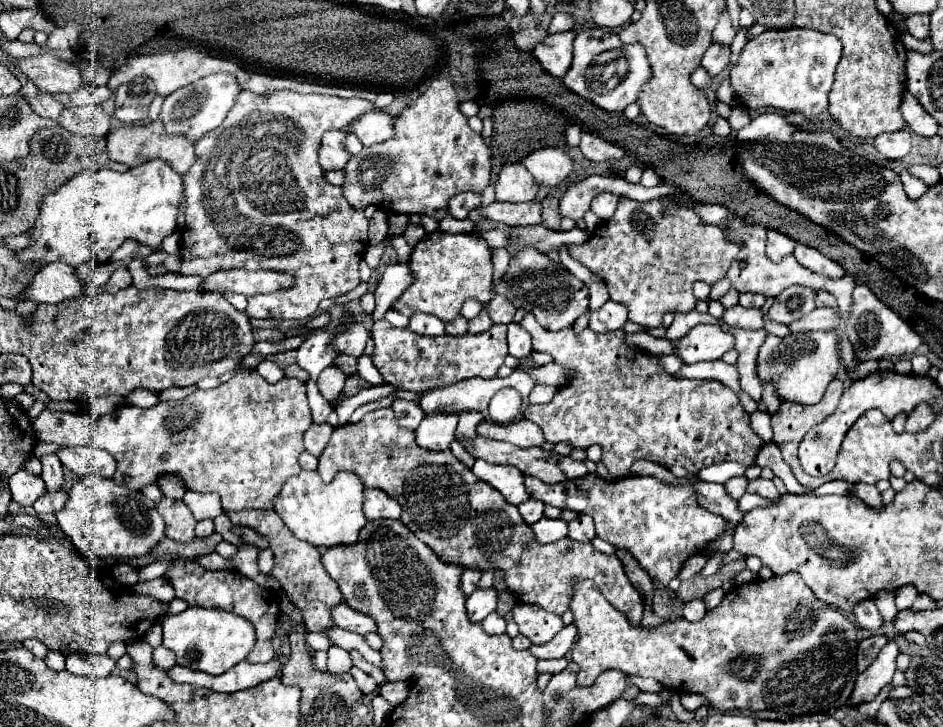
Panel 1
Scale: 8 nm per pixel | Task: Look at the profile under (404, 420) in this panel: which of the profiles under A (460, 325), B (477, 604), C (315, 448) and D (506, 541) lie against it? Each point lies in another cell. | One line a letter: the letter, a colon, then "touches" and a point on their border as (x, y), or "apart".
A: apart
B: apart
C: apart
D: touches (398, 423)

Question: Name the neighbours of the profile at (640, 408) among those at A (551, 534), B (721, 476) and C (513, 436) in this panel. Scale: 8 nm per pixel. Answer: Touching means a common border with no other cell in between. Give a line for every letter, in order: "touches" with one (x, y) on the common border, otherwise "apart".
A: apart
B: touches (721, 462)
C: touches (537, 425)

